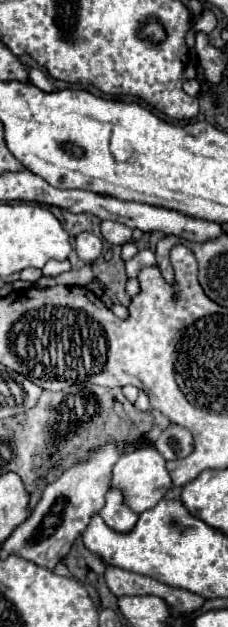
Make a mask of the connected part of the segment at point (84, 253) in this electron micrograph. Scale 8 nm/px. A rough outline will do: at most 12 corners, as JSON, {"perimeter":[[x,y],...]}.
{"perimeter":[[93,232],[75,238],[75,252],[85,264],[99,258],[101,240]]}

